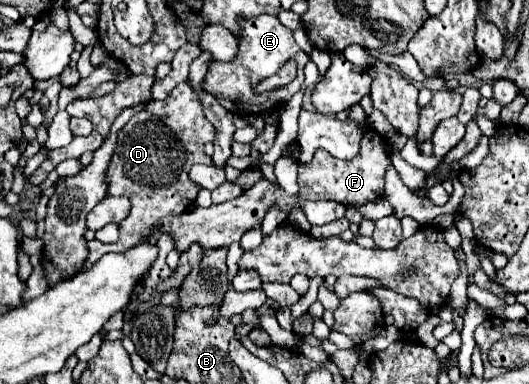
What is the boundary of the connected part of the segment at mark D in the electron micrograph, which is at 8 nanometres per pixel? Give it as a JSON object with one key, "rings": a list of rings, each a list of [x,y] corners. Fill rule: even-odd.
{"rings":[[[179,83],[167,99],[163,101],[151,101],[147,105],[145,111],[137,113],[135,117],[131,117],[131,121],[119,129],[117,133],[117,147],[115,147],[115,153],[111,157],[111,163],[109,163],[109,169],[107,169],[107,195],[125,195],[129,201],[131,201],[131,213],[125,221],[119,223],[119,239],[115,243],[101,243],[101,241],[89,241],[89,261],[85,263],[89,269],[101,255],[105,253],[111,253],[111,251],[123,251],[127,247],[133,247],[137,243],[141,243],[143,239],[149,239],[151,235],[151,241],[157,239],[157,227],[161,223],[163,217],[169,217],[169,215],[181,215],[187,211],[187,207],[195,201],[197,193],[199,193],[199,185],[193,183],[189,179],[189,169],[195,165],[195,163],[203,163],[203,165],[213,165],[211,157],[205,155],[203,147],[207,141],[213,141],[213,125],[207,121],[205,113],[203,113],[203,107],[201,107],[201,101],[197,97],[197,93],[187,85],[187,83]]]}

